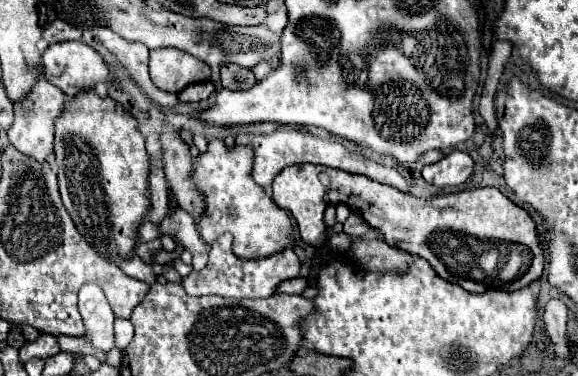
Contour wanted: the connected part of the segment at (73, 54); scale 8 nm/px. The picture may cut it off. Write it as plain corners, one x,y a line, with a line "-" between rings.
64,41
64,43
50,45
42,55
42,63
44,63
44,73
52,81
52,85
60,87
68,97
76,97
82,91
90,91
100,81
104,83
112,81
112,73
106,61
102,59
102,55
80,41

